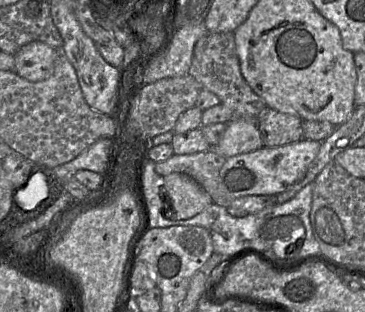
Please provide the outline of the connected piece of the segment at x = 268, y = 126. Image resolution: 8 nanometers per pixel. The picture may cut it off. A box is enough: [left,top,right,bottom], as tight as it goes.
[257,108,303,147]

